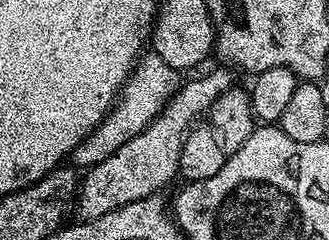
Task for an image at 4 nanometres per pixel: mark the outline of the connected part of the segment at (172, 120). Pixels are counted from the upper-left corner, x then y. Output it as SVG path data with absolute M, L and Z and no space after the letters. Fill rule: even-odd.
M217 65L214 71L209 71L206 75L201 75L198 79L193 79L190 83L182 82L177 90L173 92L171 98L161 112L153 118L149 124L143 128L138 135L133 135L123 145L119 145L119 149L115 149L115 153L108 155L101 163L92 164L88 168L89 171L80 180L77 197L75 200L75 215L81 221L90 219L98 219L107 213L117 211L123 205L131 205L140 199L146 199L152 195L164 192L164 187L179 175L179 153L183 149L183 141L185 140L185 132L198 122L197 119L201 114L203 116L210 110L210 107L216 101L220 94L225 90L232 88L234 72L226 69L224 66Z

